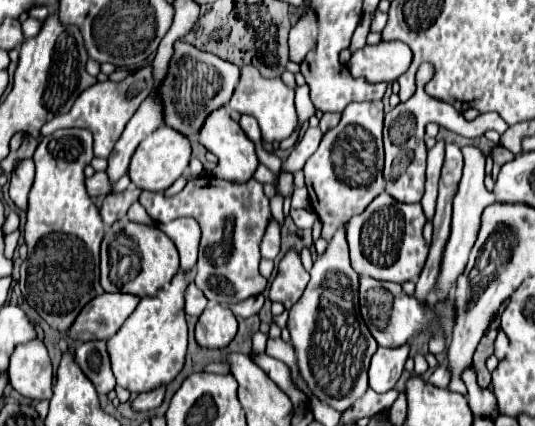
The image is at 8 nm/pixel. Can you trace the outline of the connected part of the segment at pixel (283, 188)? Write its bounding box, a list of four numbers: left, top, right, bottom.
[277,171,293,197]

